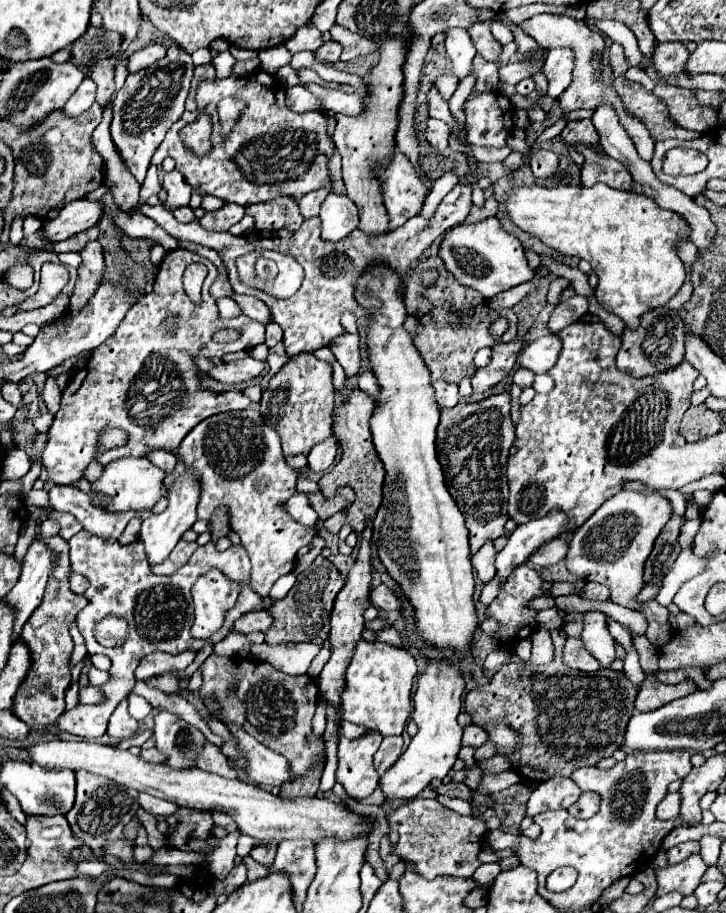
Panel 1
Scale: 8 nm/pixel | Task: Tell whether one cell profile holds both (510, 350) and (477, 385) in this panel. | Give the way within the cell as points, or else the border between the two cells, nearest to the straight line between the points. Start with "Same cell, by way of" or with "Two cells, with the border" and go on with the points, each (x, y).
Same cell, by way of (490, 370)

